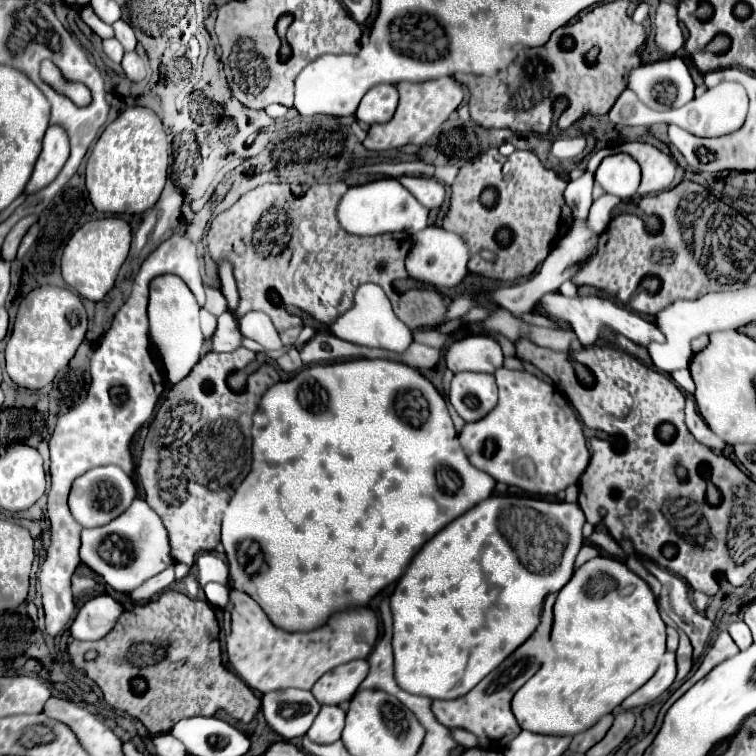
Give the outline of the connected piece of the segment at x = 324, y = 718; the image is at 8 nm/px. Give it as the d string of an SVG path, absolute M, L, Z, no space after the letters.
M321 705L307 737L315 743L333 743L341 737L345 725L345 711L337 705Z

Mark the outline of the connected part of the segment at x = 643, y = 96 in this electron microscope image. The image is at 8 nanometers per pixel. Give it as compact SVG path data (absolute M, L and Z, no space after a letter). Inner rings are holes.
M671 57L665 61L657 61L657 63L641 65L633 69L629 73L627 87L633 89L647 107L653 107L657 111L681 107L695 97L695 83L681 57ZM665 81L675 85L675 99L671 101L671 97L665 97L665 103L659 103L655 97L655 87Z

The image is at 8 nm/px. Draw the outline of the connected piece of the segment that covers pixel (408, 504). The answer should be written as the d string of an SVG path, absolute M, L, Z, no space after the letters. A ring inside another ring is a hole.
M353 359L343 363L331 363L331 365L315 365L305 367L299 371L293 379L275 383L261 399L257 415L253 415L253 465L245 481L237 487L235 495L231 497L225 513L223 513L223 531L221 531L221 543L229 559L229 587L207 583L203 588L207 601L212 606L224 608L229 601L229 589L239 589L251 595L263 611L269 615L269 619L279 625L285 631L305 631L315 629L317 625L325 623L327 617L343 609L347 605L365 605L371 601L375 593L379 593L389 583L397 581L411 559L417 555L417 551L447 523L475 507L477 503L491 497L495 489L495 479L487 473L475 469L465 453L463 447L457 441L457 431L453 427L453 421L449 417L447 405L441 397L441 393L427 381L423 375L419 375L413 367L405 363L395 363L387 359ZM319 387L325 391L327 397L319 397Z

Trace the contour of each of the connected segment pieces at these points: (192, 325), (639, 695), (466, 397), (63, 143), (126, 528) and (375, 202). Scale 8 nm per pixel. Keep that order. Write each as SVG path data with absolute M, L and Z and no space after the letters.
M161 275L151 281L149 287L149 335L155 347L161 353L161 361L171 383L179 383L193 365L203 355L203 335L199 329L199 305L185 285L185 281L177 275Z
M665 653L663 659L661 659L661 665L657 669L657 673L641 687L637 689L633 695L629 695L621 707L623 709L633 709L633 707L641 707L641 705L647 705L651 703L653 699L657 699L663 691L667 691L671 687L671 683L675 681L675 653Z
M457 373L451 381L449 399L465 421L479 421L497 405L495 377L487 373Z
M49 125L43 139L43 151L35 163L33 177L29 179L25 193L35 193L47 187L59 175L65 159L69 159L69 135L65 135L63 127Z
M133 499L129 509L117 519L97 529L83 529L81 533L81 561L99 573L115 591L131 593L147 579L173 567L169 535L161 517L145 503L145 499Z
M391 177L349 187L337 205L339 225L347 233L359 237L393 233L393 231L421 231L427 227L427 215L429 211L397 179Z

